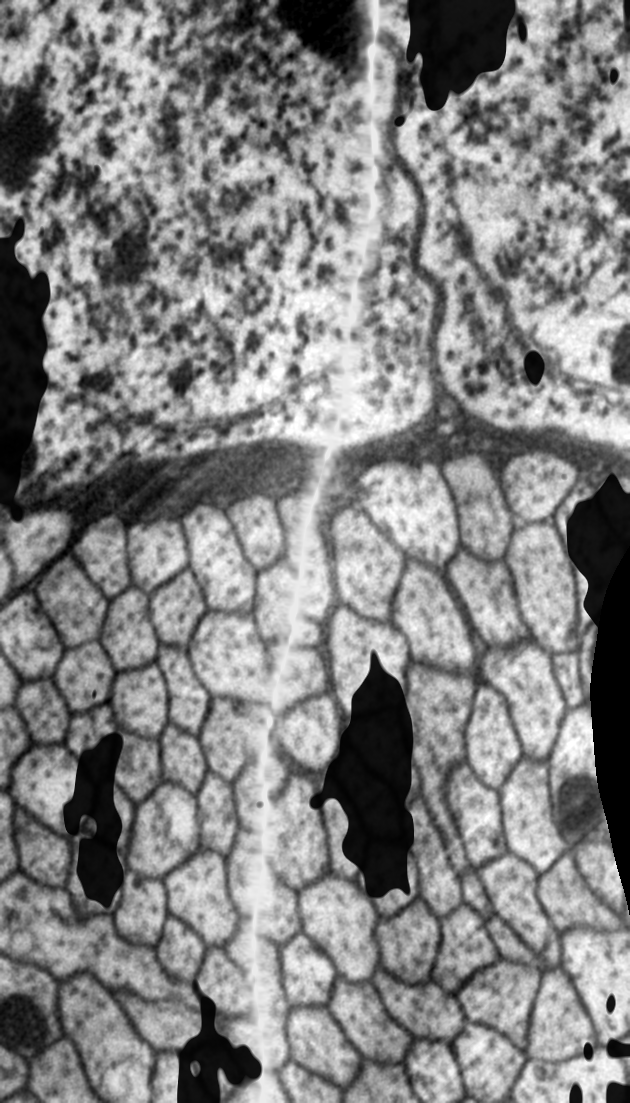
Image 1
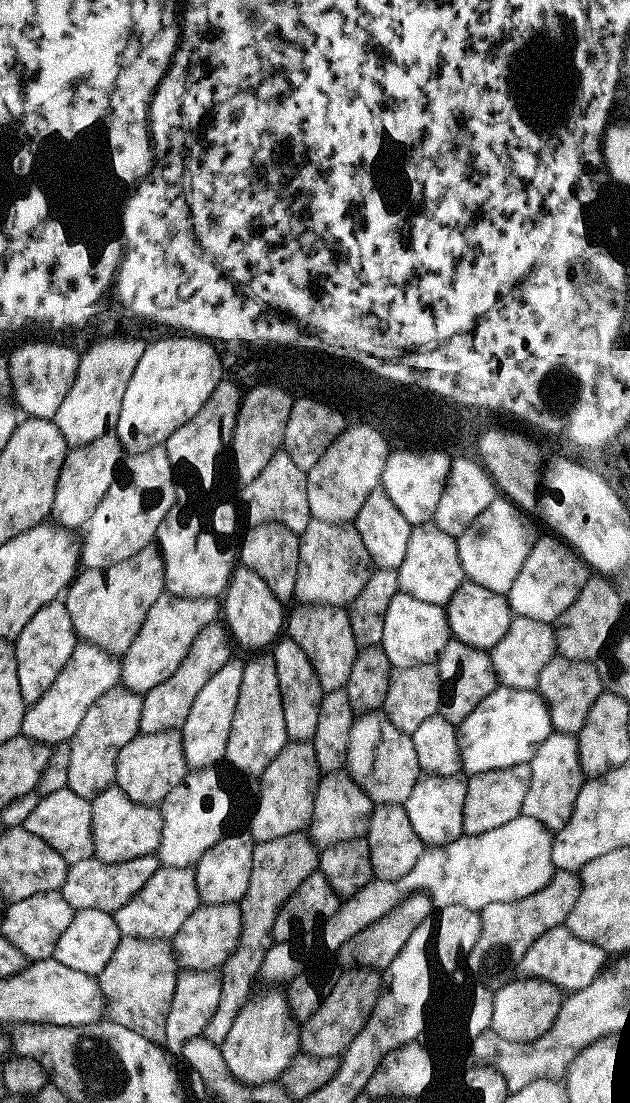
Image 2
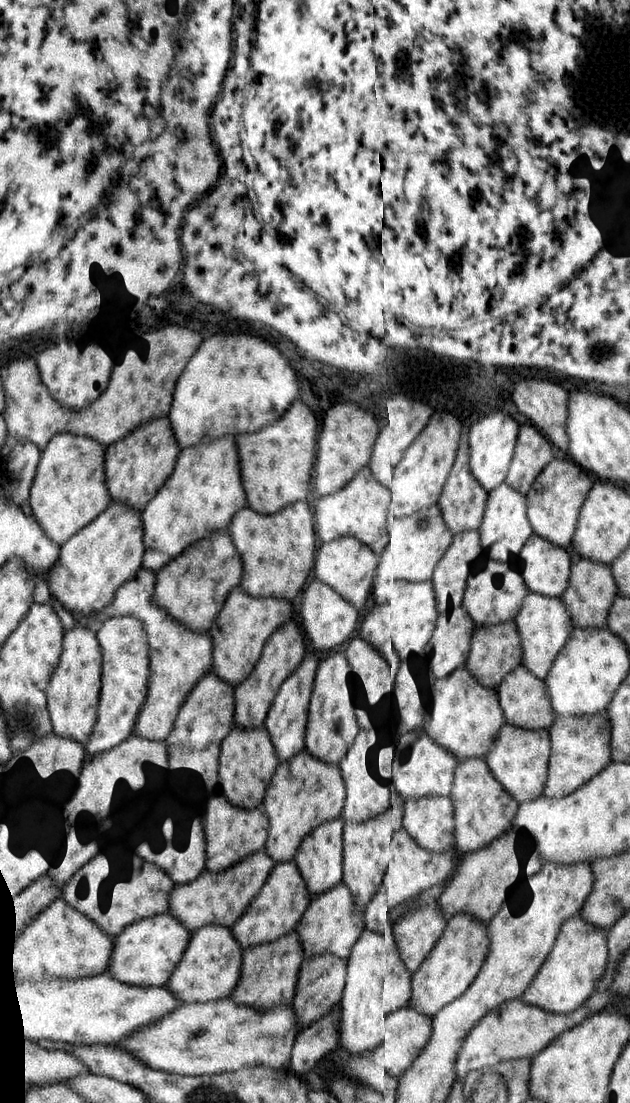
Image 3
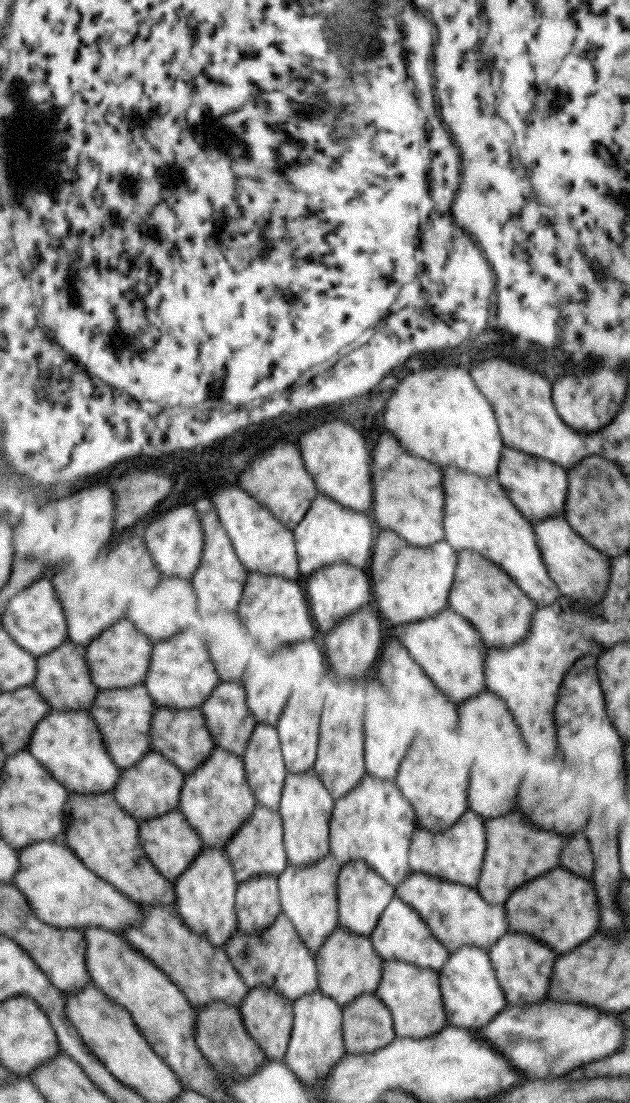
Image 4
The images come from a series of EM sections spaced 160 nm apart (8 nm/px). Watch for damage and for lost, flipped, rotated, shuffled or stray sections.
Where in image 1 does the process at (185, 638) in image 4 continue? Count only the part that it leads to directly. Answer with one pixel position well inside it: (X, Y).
(139, 702)

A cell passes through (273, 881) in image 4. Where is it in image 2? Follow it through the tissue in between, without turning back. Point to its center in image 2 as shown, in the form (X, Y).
(348, 864)

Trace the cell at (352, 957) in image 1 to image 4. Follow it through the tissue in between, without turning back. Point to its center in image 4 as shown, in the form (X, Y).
(371, 820)

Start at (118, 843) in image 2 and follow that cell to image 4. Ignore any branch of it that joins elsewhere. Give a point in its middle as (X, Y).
(454, 855)

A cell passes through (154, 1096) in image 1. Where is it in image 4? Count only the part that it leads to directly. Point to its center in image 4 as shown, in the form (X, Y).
(224, 1044)

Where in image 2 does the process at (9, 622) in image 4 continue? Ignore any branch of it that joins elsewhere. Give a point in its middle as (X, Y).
(551, 583)

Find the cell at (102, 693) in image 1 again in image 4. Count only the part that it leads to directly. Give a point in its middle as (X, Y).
(115, 657)

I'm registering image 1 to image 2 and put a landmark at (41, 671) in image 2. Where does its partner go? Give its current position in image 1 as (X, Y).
(494, 765)

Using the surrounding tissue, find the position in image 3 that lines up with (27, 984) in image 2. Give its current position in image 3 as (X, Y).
(125, 1032)

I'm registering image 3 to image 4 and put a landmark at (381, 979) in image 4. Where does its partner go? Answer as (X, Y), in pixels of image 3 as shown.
(305, 934)

